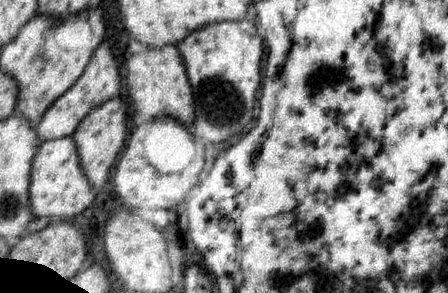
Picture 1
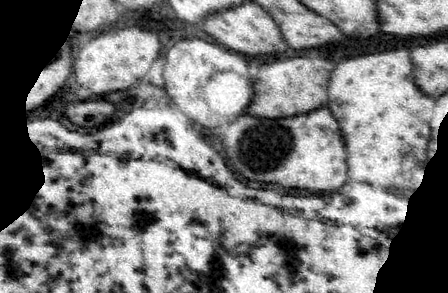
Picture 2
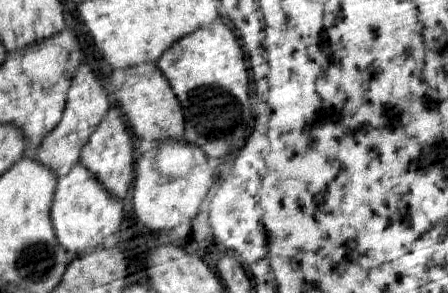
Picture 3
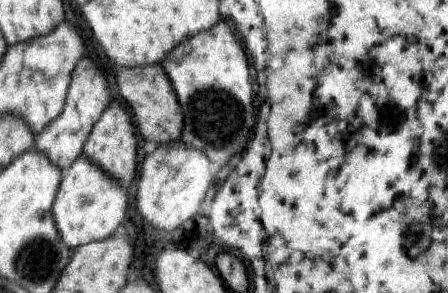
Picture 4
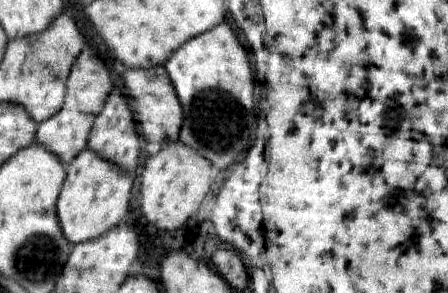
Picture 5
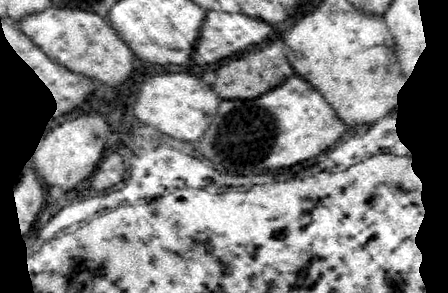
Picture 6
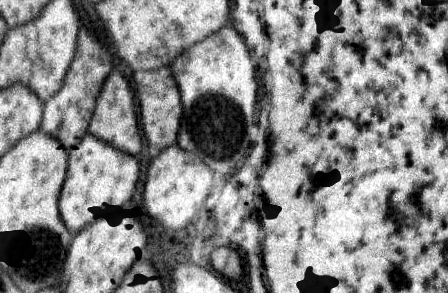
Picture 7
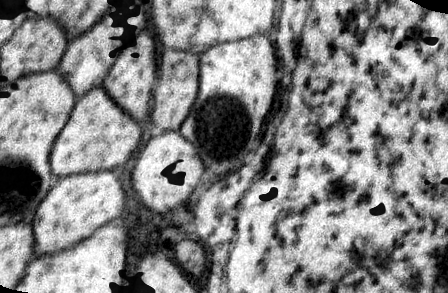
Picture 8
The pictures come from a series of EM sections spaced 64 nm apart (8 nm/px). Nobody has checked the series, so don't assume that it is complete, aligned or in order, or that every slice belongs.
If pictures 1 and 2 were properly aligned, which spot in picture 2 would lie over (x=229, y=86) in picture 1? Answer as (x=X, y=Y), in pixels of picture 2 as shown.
(x=284, y=155)

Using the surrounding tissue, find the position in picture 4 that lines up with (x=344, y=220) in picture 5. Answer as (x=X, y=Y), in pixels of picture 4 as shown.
(x=344, y=220)

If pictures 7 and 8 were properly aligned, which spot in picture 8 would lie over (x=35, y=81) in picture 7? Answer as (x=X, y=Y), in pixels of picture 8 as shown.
(x=63, y=27)

